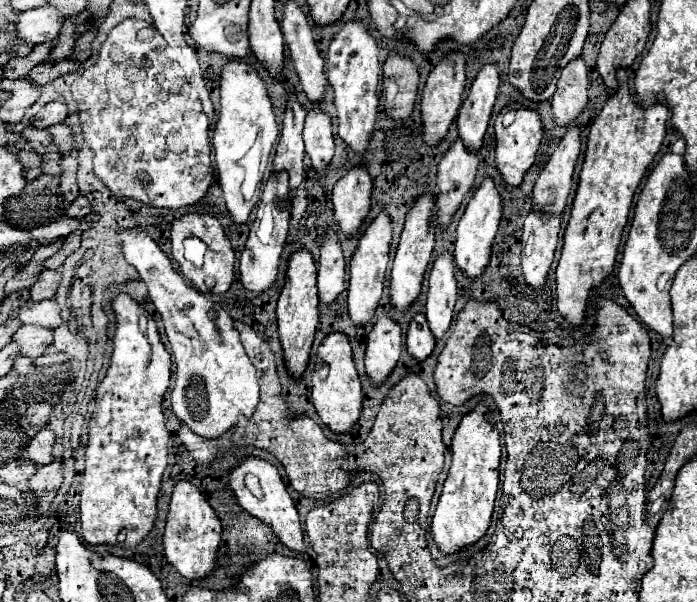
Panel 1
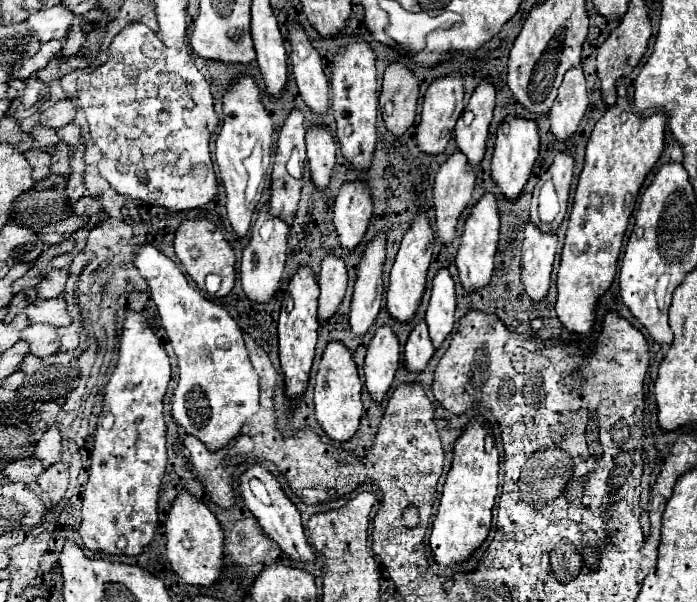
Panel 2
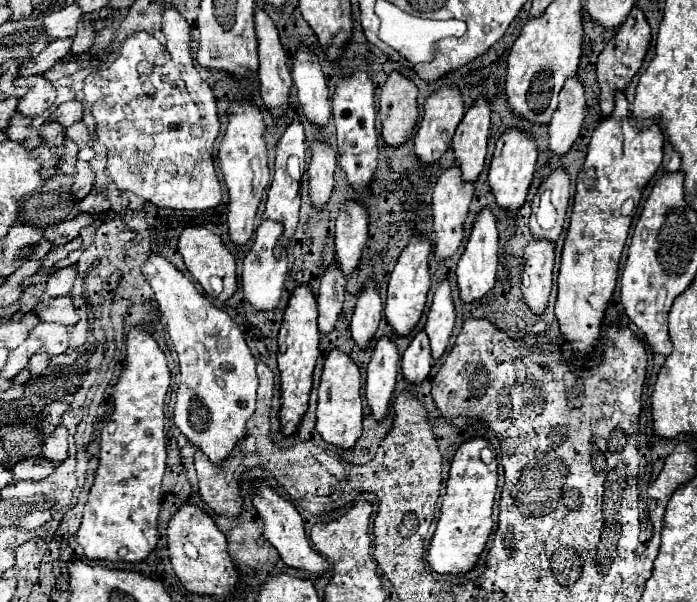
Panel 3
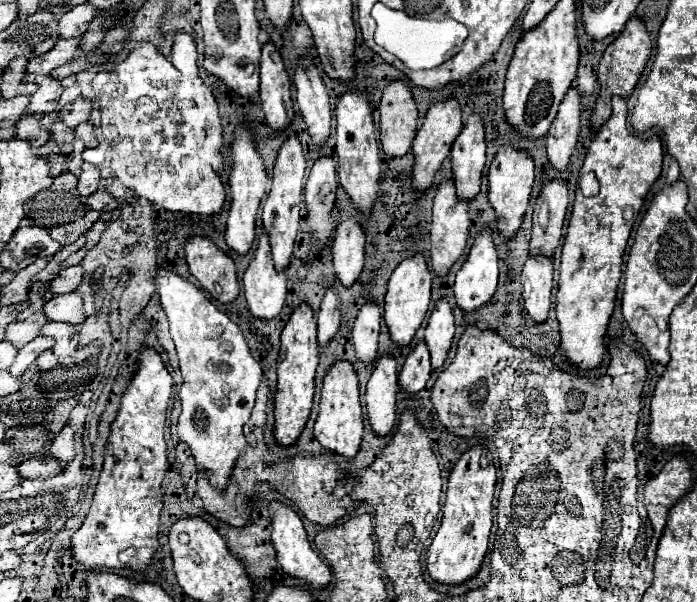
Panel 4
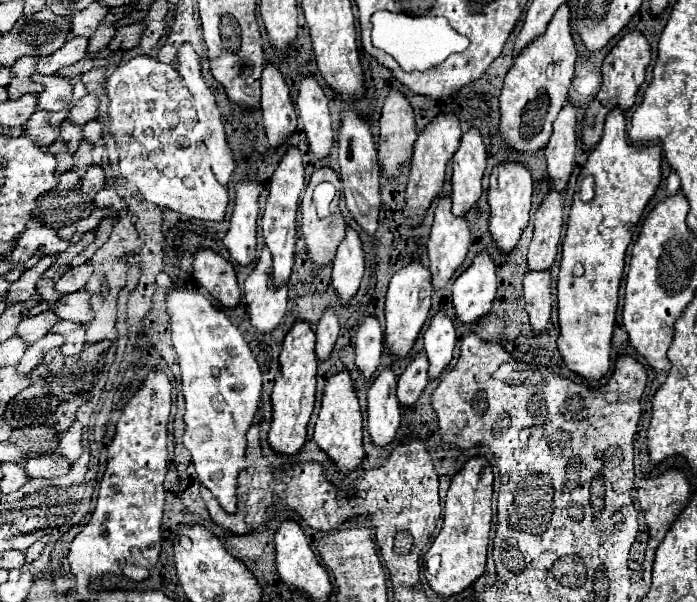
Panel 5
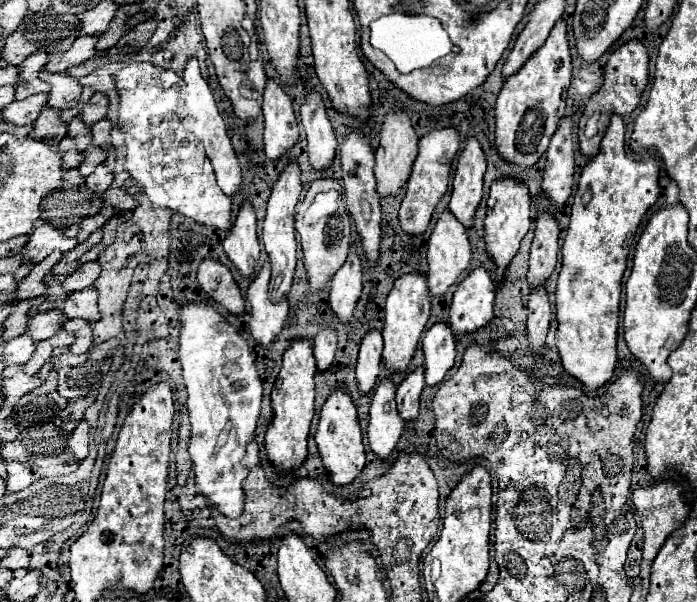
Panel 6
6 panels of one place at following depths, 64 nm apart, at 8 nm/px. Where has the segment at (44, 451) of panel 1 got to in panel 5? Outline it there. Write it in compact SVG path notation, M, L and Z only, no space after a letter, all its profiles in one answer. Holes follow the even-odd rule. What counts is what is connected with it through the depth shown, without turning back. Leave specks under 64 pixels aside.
M74 422L58 444L56 452L62 454L64 458L68 458L70 462L76 462L82 456L82 450L84 450L82 448L82 428L84 426L80 422Z

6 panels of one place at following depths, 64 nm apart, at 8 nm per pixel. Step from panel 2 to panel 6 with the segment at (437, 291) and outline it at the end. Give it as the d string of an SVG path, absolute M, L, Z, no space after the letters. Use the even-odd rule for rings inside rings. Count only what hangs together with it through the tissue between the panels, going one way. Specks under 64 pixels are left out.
M434 324L424 340L424 378L426 386L436 386L446 378L446 372L454 366L456 356L456 340L448 330L448 324Z

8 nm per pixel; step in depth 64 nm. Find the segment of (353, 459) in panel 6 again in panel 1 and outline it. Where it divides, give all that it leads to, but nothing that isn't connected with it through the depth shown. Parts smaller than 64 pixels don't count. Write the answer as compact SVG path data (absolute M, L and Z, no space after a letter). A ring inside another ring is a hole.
M328 334L322 342L322 346L318 348L318 358L322 364L328 366L328 376L326 378L318 378L314 374L314 386L312 386L312 400L314 400L314 408L316 414L320 416L320 420L334 432L334 434L346 434L352 430L352 426L356 424L356 420L360 418L360 410L362 410L362 390L360 390L360 378L352 360L352 350L348 344L348 338L344 334Z

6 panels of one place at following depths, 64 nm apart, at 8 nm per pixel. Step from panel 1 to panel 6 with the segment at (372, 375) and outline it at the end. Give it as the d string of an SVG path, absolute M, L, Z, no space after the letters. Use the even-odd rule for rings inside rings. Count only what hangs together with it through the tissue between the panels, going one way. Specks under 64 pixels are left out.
M386 380L376 386L372 396L368 444L370 444L370 450L378 456L378 460L386 460L392 454L404 430L404 422L396 412L394 392L396 392L396 386L392 384L392 380Z

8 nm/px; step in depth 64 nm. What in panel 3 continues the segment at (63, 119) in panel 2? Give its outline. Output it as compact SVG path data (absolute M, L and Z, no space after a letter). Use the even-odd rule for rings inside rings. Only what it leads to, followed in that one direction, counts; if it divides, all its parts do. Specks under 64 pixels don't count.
M70 100L70 102L60 104L60 108L56 108L54 114L58 116L58 122L60 122L62 126L68 128L68 126L72 126L72 124L76 124L76 122L82 120L84 108L82 108L82 102L78 102L78 100Z

